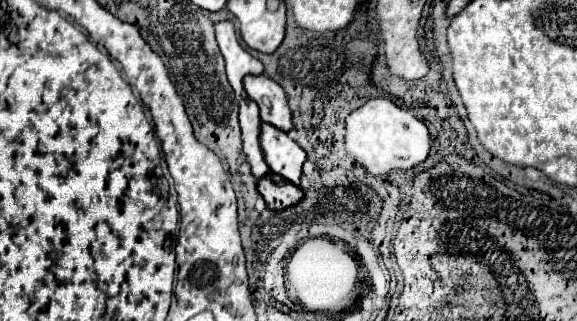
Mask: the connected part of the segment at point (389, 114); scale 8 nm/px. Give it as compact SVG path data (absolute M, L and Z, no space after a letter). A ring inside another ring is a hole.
M373 98L351 112L345 120L345 130L345 150L373 176L385 176L395 168L413 168L427 158L431 148L427 126L389 98Z

